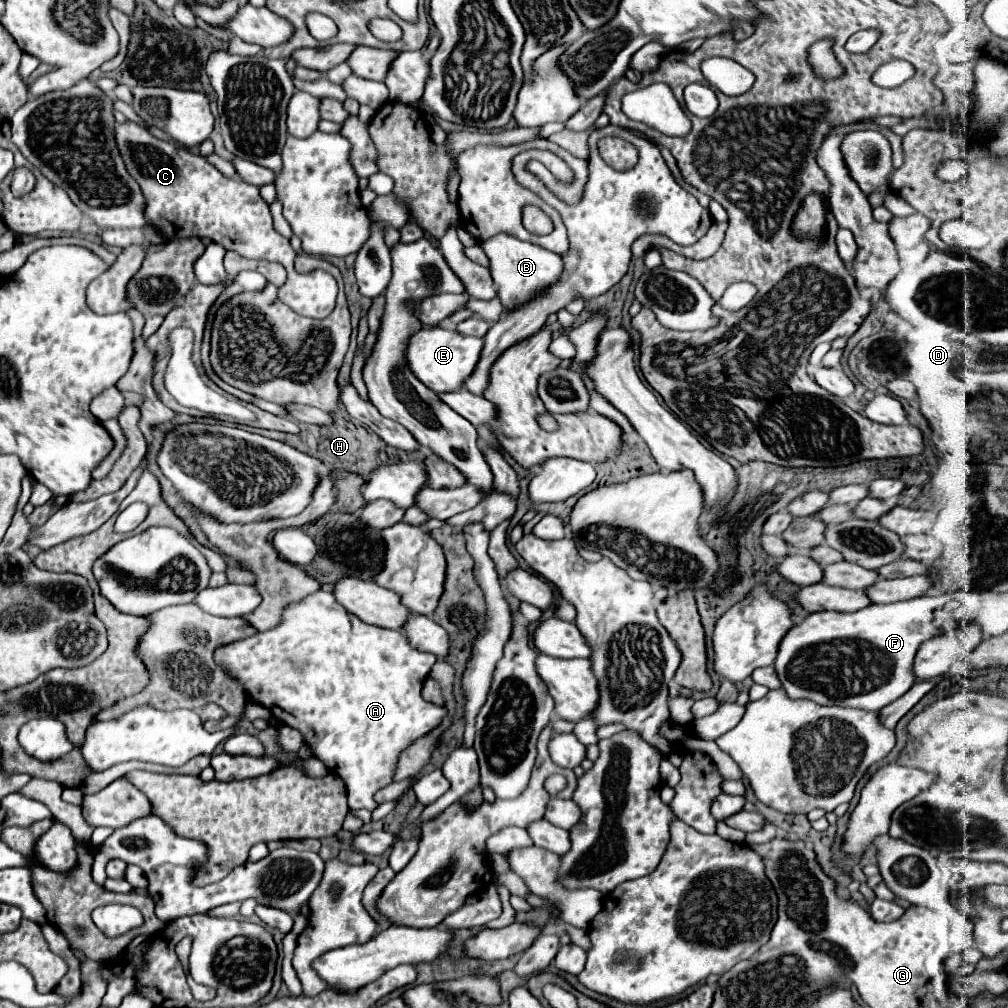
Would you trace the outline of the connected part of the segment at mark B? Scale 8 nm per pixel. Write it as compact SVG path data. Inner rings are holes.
M508 234L492 236L492 240L486 240L482 244L482 250L490 258L492 278L498 284L498 298L502 300L502 306L506 310L528 302L540 290L544 290L546 286L556 282L562 272L562 258L558 254L554 254L546 248L540 248L532 242L516 240L514 236L508 236Z

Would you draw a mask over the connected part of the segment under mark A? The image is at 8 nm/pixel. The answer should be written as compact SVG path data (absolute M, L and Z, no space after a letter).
M320 590L320 592L316 592L316 594L308 596L308 598L304 598L300 604L290 604L290 606L284 610L282 622L280 622L274 630L258 632L258 634L254 634L254 636L250 636L250 638L232 642L232 644L228 644L228 646L216 650L216 662L222 664L236 680L242 682L242 686L246 688L248 696L250 696L254 702L258 702L258 704L262 704L262 706L274 710L274 712L272 712L274 718L278 718L282 724L288 724L288 726L292 726L292 728L296 728L296 730L302 732L304 742L314 750L314 756L320 758L320 760L328 766L328 770L330 770L332 774L336 774L336 776L340 776L340 778L344 780L344 784L346 784L346 788L348 788L348 806L350 806L352 810L358 810L358 808L376 810L376 808L378 808L378 802L376 802L372 796L374 796L380 788L384 788L384 786L388 786L388 784L392 782L400 754L402 754L408 746L412 746L418 738L426 736L430 730L434 730L436 726L440 726L442 718L446 716L446 708L440 708L440 706L436 706L436 704L432 704L432 702L424 702L422 696L420 696L422 684L424 684L424 680L428 678L428 674L430 674L430 670L432 670L432 666L434 666L434 662L436 662L436 656L412 648L412 646L408 644L408 638L406 638L404 634L400 634L398 630L388 630L388 628L378 628L378 626L364 624L360 618L356 618L356 616L350 614L350 612L346 612L346 608L342 608L342 606L336 602L336 598L334 598L332 594L328 594L328 592L324 592L324 590Z

